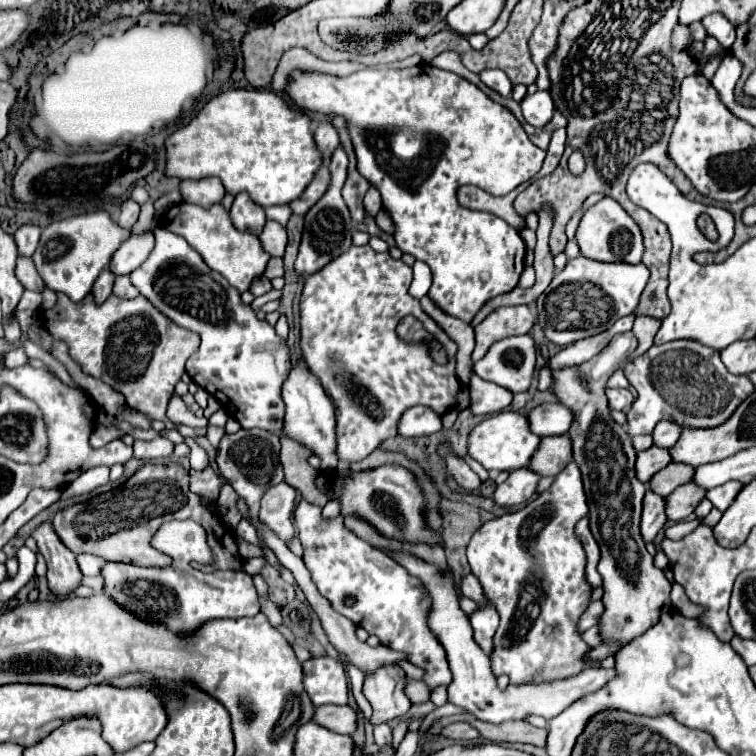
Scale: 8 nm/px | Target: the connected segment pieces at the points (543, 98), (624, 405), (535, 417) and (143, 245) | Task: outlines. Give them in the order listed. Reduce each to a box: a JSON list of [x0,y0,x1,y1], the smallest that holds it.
[[521,90,555,126],[605,388,633,410],[525,402,573,436],[109,234,153,276]]

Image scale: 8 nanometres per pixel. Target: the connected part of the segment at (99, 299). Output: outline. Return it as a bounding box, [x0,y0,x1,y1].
[91,268,115,304]

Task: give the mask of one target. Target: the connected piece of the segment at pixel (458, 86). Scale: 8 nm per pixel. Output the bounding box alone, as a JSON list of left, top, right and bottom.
[285,62,545,322]

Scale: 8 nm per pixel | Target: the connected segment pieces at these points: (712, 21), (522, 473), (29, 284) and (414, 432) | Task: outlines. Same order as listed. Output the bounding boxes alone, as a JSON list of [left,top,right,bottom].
[[702,14,735,48],[493,468,539,508],[15,258,43,292],[399,406,441,436]]

